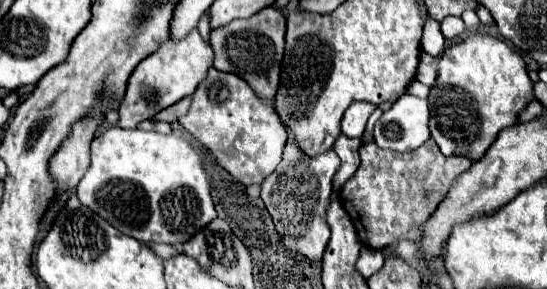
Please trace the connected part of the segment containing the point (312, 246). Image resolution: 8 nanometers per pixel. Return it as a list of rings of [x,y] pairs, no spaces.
[[[286,128],[288,140],[284,146],[284,156],[278,168],[262,182],[262,200],[270,212],[284,246],[290,252],[300,252],[310,260],[320,260],[326,244],[330,240],[330,228],[326,222],[326,210],[330,206],[332,178],[340,168],[340,158],[334,150],[328,154],[308,156],[300,150],[290,128]]]

